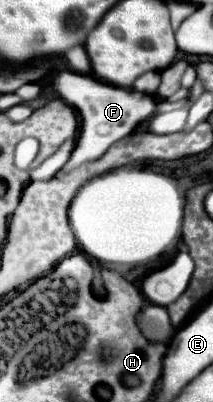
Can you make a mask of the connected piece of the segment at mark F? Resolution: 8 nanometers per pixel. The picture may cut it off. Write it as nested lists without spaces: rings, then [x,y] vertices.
[[[71,70],[59,72],[53,80],[53,88],[69,106],[75,106],[79,110],[81,120],[83,120],[83,128],[79,134],[77,146],[75,146],[71,158],[67,160],[67,164],[61,168],[61,172],[71,172],[85,162],[97,160],[99,156],[103,156],[103,152],[107,152],[107,148],[113,142],[131,134],[139,122],[147,120],[155,112],[155,100],[149,94],[141,94],[141,92],[133,92],[133,90],[129,92],[125,88],[105,84],[91,76],[77,74]]]

